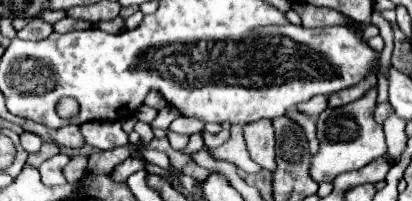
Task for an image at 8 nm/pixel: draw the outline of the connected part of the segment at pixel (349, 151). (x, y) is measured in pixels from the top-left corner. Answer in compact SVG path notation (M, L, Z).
M370 88L360 100L354 100L352 104L340 106L340 108L326 108L318 122L318 140L320 140L320 152L312 156L312 168L310 174L314 180L334 180L338 174L348 170L358 170L370 164L372 160L378 160L388 152L382 124L374 122L374 108L376 108L376 92L378 88Z

